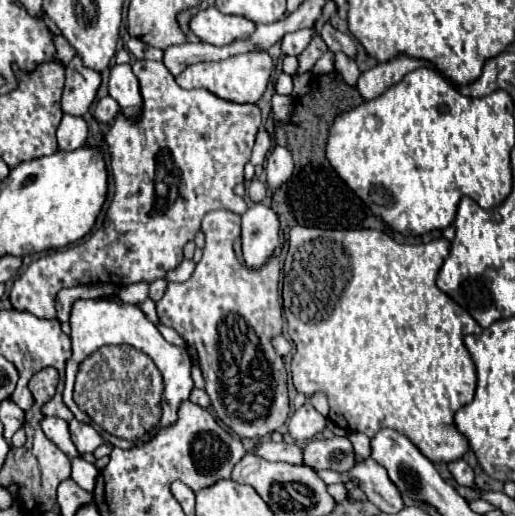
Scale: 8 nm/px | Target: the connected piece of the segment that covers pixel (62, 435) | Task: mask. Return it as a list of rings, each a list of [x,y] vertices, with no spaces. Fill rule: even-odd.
[[[44,417],[42,429],[44,429],[44,435],[46,435],[46,437],[48,437],[60,451],[64,451],[70,459],[82,457],[82,459],[86,459],[86,461],[90,463],[96,461],[93,454],[80,453],[80,451],[76,449],[76,445],[74,445],[72,439],[70,439],[68,423],[66,423],[64,419],[60,419],[60,417]]]

